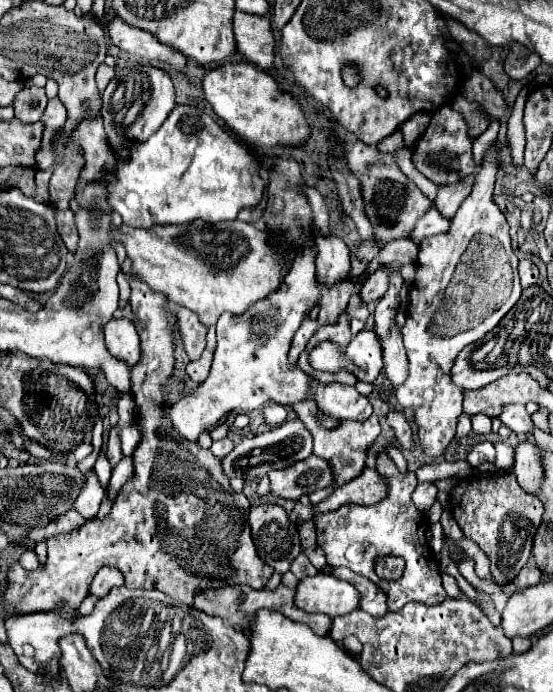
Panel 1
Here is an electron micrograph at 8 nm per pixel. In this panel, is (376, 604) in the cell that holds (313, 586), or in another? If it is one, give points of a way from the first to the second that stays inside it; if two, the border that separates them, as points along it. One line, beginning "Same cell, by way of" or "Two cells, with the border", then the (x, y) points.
Two cells, with the border (331, 574), (338, 579), (348, 581), (348, 583), (356, 587), (361, 595), (361, 608)

